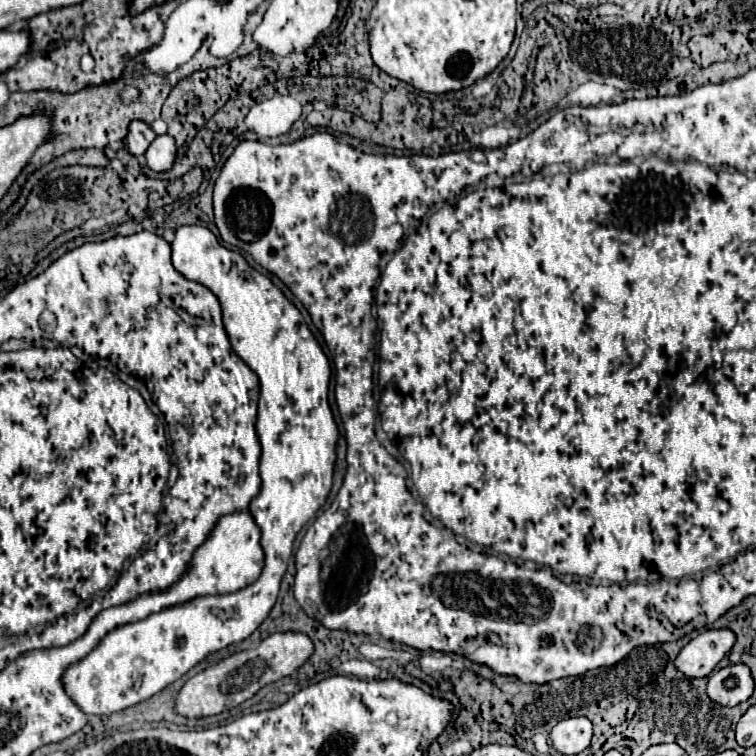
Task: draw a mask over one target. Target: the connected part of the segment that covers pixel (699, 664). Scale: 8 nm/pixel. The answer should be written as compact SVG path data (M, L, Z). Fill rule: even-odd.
M707 630L693 638L675 658L675 668L687 678L703 678L715 670L735 644L731 630Z

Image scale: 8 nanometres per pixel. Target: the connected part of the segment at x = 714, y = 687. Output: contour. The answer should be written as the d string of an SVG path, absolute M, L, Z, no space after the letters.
M745 664L725 666L709 678L707 696L719 706L737 706L753 694L753 678Z

